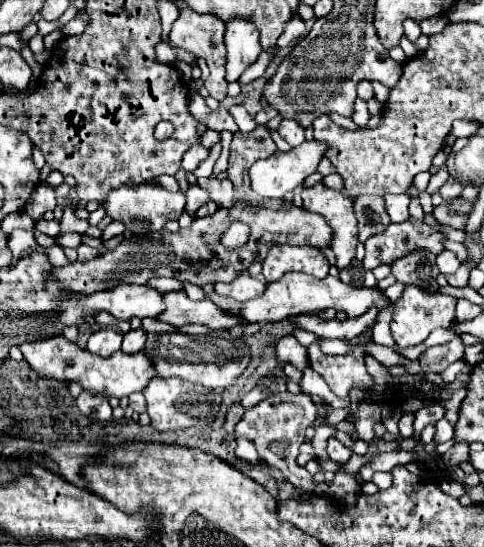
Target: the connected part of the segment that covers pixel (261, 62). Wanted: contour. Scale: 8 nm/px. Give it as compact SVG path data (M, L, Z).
M263 50L260 53L257 61L251 64L249 67L247 67L247 69L239 78L238 81L241 84L241 86L244 86L247 83L252 82L253 80L262 77L270 61L271 61L270 53Z

